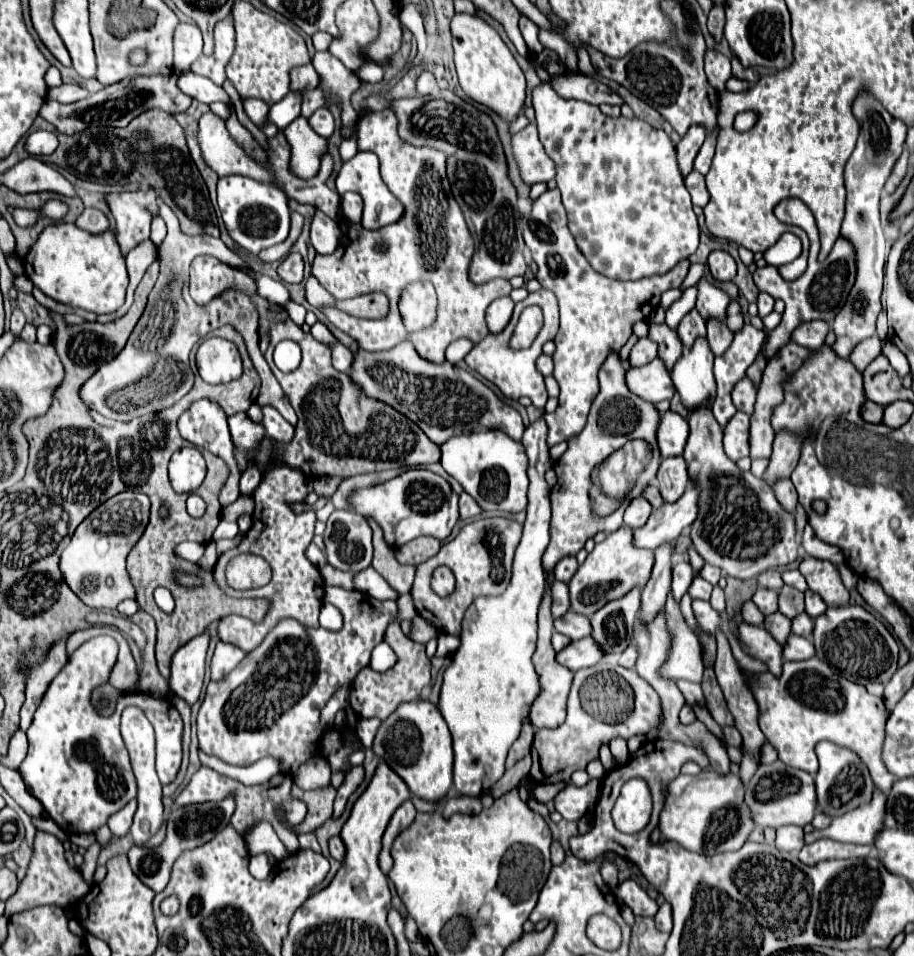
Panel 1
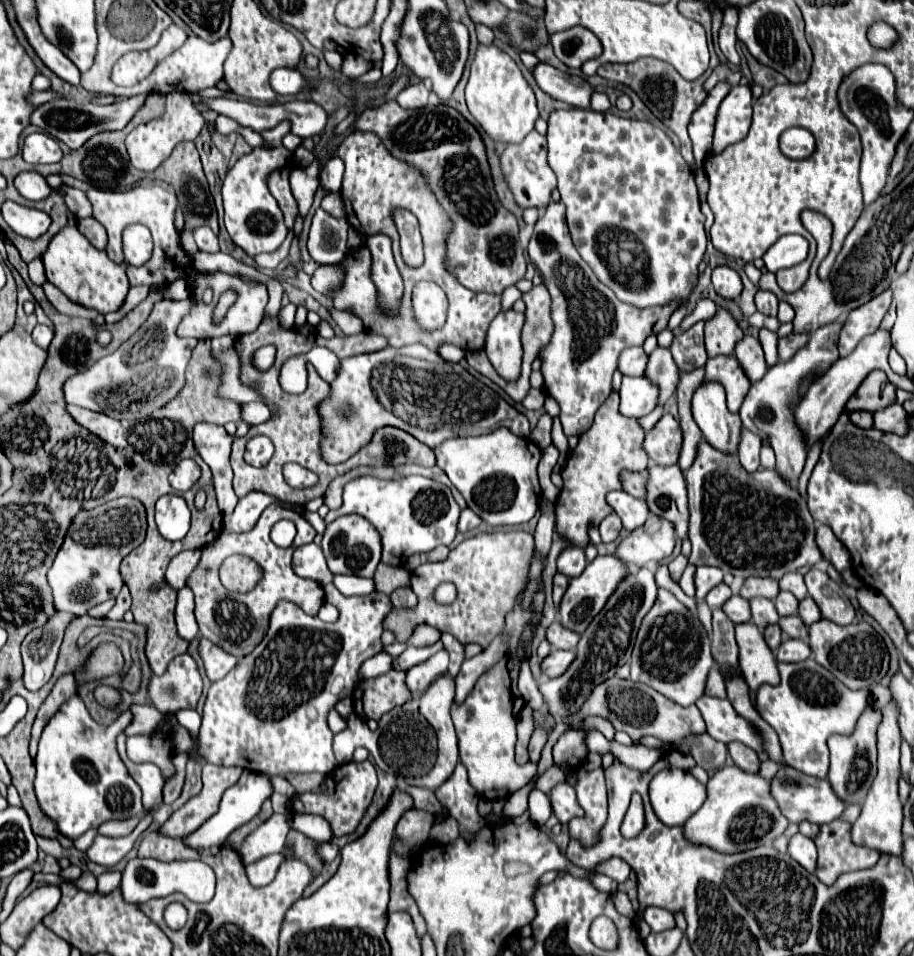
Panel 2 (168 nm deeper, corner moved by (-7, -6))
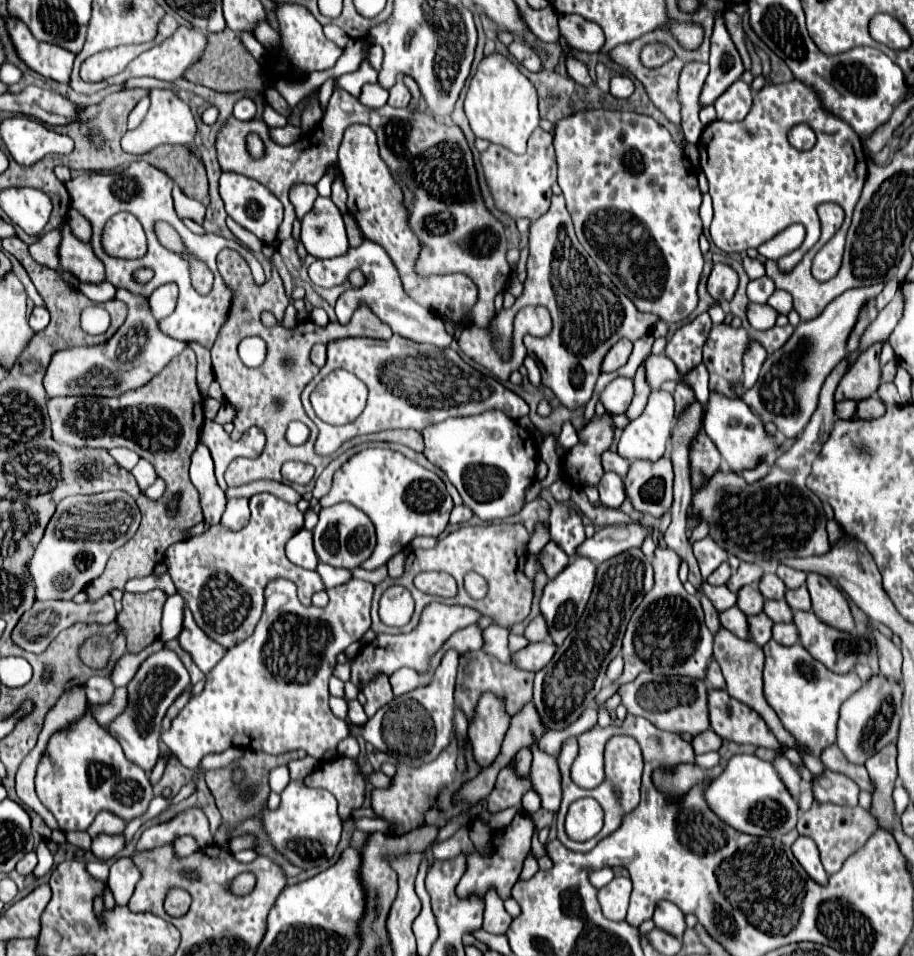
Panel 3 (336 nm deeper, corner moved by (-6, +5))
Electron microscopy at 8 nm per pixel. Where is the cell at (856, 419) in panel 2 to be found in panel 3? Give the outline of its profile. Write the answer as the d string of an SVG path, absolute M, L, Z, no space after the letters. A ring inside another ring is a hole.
M843 400L835 404L835 414L839 418L853 418L855 410L857 410L857 402L851 402L851 400Z

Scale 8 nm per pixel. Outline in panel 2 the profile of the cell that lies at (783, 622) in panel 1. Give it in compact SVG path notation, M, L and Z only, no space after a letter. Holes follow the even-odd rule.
M768 625L768 627L764 629L764 641L768 643L768 647L770 647L772 651L776 651L776 649L780 647L780 643L782 643L780 627L778 627L778 625Z

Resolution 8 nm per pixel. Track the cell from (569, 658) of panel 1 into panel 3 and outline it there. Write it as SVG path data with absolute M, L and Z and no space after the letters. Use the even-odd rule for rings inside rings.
M549 640L529 644L527 648L513 654L513 664L523 670L529 670L529 672L539 672L543 666L547 666L551 662L555 650L557 650L555 642L549 642Z

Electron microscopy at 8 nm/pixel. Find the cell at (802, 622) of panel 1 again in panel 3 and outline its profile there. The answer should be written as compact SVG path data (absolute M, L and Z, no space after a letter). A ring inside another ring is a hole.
M767 600L763 612L773 622L793 622L793 610L791 610L791 606L787 606L785 600Z

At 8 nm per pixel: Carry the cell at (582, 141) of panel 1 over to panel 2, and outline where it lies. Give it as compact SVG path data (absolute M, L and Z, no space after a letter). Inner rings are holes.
M562 109L562 111L554 111L548 119L548 163L554 169L556 177L558 177L558 191L562 195L562 203L566 205L566 223L570 227L570 235L572 235L572 243L578 249L578 253L582 255L582 259L592 267L594 275L606 285L610 287L616 297L624 303L630 303L638 309L646 309L646 307L664 307L672 301L676 301L678 305L686 305L688 303L688 295L692 293L692 289L698 283L698 265L704 257L706 251L706 231L704 231L704 215L700 211L700 201L698 201L698 187L694 181L694 173L692 169L686 165L686 161L680 157L680 151L674 147L674 143L670 141L670 137L654 127L648 121L638 121L638 119L626 119L626 117L616 117L610 113L596 113L596 111L586 111L586 109Z

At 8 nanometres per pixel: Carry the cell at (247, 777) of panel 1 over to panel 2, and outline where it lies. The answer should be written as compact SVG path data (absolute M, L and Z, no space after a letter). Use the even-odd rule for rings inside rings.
M272 777L272 783L274 783L276 793L282 793L286 797L294 797L296 795L296 789L284 777Z

